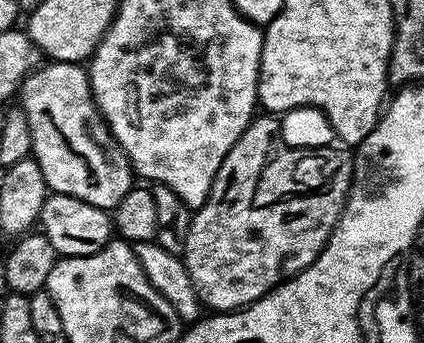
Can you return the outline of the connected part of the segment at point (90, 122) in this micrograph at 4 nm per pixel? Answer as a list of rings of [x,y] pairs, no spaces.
[[[71,61],[41,64],[25,77],[24,84],[18,90],[18,105],[23,109],[26,119],[30,119],[32,156],[38,167],[42,167],[42,175],[46,175],[49,190],[77,197],[105,211],[115,210],[116,204],[134,188],[134,170],[119,143],[113,139],[108,124],[104,122],[104,117],[92,98],[87,68]]]

